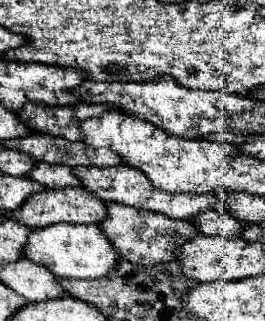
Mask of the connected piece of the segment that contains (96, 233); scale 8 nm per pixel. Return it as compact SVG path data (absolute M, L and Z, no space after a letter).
M52 224L46 228L32 228L22 258L48 268L56 278L92 280L108 276L120 256L116 254L108 238L96 228L96 224Z

